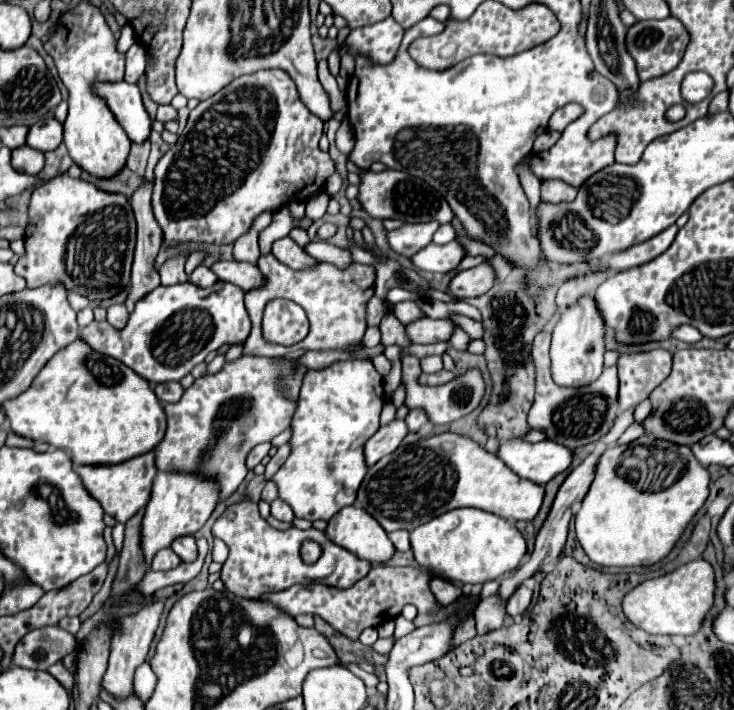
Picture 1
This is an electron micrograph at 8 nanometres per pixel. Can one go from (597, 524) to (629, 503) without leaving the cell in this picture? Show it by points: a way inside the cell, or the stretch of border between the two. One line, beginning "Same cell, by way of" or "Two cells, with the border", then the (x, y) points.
Same cell, by way of (614, 520)

